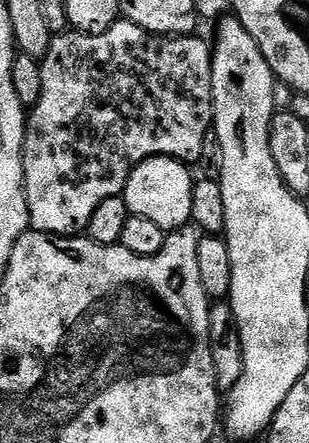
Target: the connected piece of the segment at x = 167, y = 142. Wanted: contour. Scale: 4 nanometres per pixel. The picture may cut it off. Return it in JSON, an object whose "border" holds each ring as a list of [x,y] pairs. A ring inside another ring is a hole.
{"border":[[[124,18],[118,19],[117,23],[112,24],[106,32],[98,36],[88,36],[72,30],[54,35],[44,60],[40,61],[43,90],[39,94],[39,102],[32,105],[25,121],[23,174],[25,175],[25,197],[29,207],[29,222],[32,231],[45,232],[49,236],[68,236],[70,238],[84,233],[91,222],[91,214],[95,214],[95,206],[99,206],[99,202],[107,202],[107,198],[122,195],[134,168],[144,160],[148,160],[150,156],[169,156],[172,160],[182,162],[197,161],[199,153],[203,151],[203,138],[213,128],[213,83],[211,82],[213,50],[208,39],[200,40],[199,37],[200,35],[194,34],[158,38]]]}

